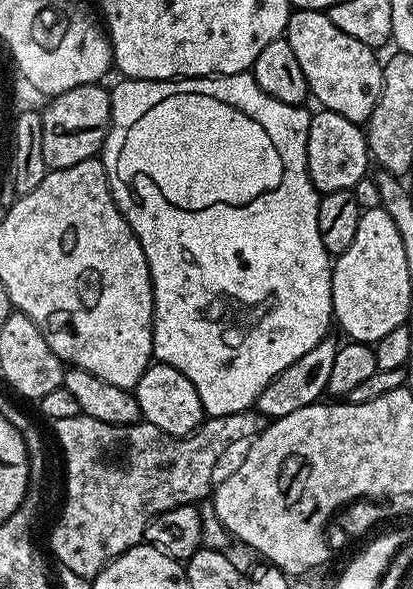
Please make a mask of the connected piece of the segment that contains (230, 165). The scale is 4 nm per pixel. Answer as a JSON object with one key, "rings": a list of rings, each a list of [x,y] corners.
{"rings":[[[250,71],[238,72],[232,76],[213,76],[210,78],[180,78],[177,80],[129,80],[123,78],[118,82],[120,84],[116,88],[112,87],[110,89],[111,129],[107,132],[107,140],[103,144],[101,159],[103,169],[107,171],[107,185],[111,187],[111,197],[114,198],[115,204],[119,207],[120,214],[129,222],[135,237],[141,242],[141,250],[145,250],[145,258],[149,262],[151,285],[155,295],[155,322],[151,326],[151,333],[153,334],[151,351],[154,359],[160,364],[168,364],[177,370],[181,370],[181,374],[185,374],[185,378],[189,378],[189,382],[193,382],[193,386],[203,403],[204,413],[208,417],[248,411],[261,394],[261,390],[265,390],[269,386],[269,382],[273,382],[273,378],[277,378],[277,374],[281,374],[287,366],[292,366],[297,358],[301,358],[307,351],[312,350],[313,346],[317,346],[328,335],[327,327],[332,327],[333,324],[333,313],[331,311],[333,260],[332,257],[327,255],[325,246],[321,242],[321,230],[317,226],[321,196],[320,193],[315,191],[313,182],[307,173],[307,139],[309,138],[309,122],[312,113],[310,111],[306,112],[306,107],[277,102],[277,98],[265,94],[265,90],[261,90],[261,86],[257,86],[255,77]]]}

